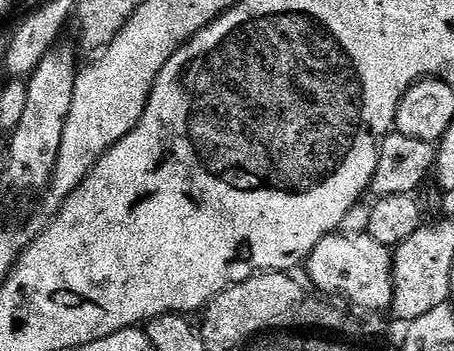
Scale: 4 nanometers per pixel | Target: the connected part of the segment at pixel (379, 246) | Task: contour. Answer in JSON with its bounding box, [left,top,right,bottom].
[306,234,393,312]

